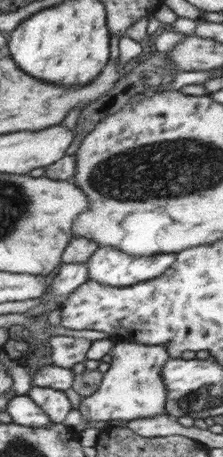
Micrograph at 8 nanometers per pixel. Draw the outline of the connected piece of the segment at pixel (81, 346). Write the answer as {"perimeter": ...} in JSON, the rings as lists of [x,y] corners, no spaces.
{"perimeter":[[[46,337],[50,358],[55,366],[71,369],[77,363],[83,363],[87,359],[87,353],[92,341],[89,339],[77,339],[77,337]]]}

